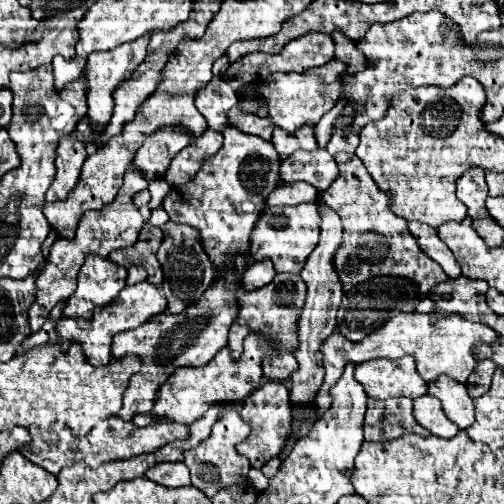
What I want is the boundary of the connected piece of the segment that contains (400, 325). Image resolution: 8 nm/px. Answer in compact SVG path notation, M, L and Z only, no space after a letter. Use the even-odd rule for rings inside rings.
M395 313L387 319L387 323L383 323L379 329L369 333L359 343L345 339L341 333L331 333L321 345L321 353L323 353L323 361L325 361L325 379L323 379L323 385L317 391L315 399L311 401L315 415L323 415L331 407L329 389L337 383L337 379L341 377L347 363L363 363L363 361L377 359L377 357L399 359L399 357L411 355L417 361L417 371L423 377L423 381L431 383L439 375L447 375L459 383L467 383L467 377L471 375L473 361L475 361L473 345L479 339L489 343L491 339L495 339L495 331L491 331L489 327L483 327L481 323L471 323L467 319L459 319L459 315L451 315L451 319L443 319L443 323L435 323L435 327L431 327L429 317L431 317L429 313L427 315Z

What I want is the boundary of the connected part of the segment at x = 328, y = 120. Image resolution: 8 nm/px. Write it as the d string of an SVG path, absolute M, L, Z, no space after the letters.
M345 99L339 101L339 105L335 105L327 115L323 115L323 119L317 123L315 127L315 139L317 139L317 147L325 147L327 145L327 139L331 135L331 127L333 127L333 121L339 117L339 111L343 111L343 103Z

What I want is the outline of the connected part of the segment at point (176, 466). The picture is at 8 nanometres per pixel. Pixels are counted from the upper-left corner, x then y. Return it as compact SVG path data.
M159 463L147 471L147 477L165 487L185 487L191 485L189 469L185 463Z

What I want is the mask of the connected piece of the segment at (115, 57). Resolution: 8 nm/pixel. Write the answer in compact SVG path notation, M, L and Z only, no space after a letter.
M147 37L139 39L139 41L131 41L131 43L123 43L119 47L115 47L115 51L101 51L95 55L89 55L87 65L85 65L85 79L87 79L87 117L89 123L93 127L93 133L99 135L103 131L103 127L109 123L111 115L113 115L113 91L119 87L121 81L131 79L131 75L135 73L135 69L143 63L145 55L147 55Z

